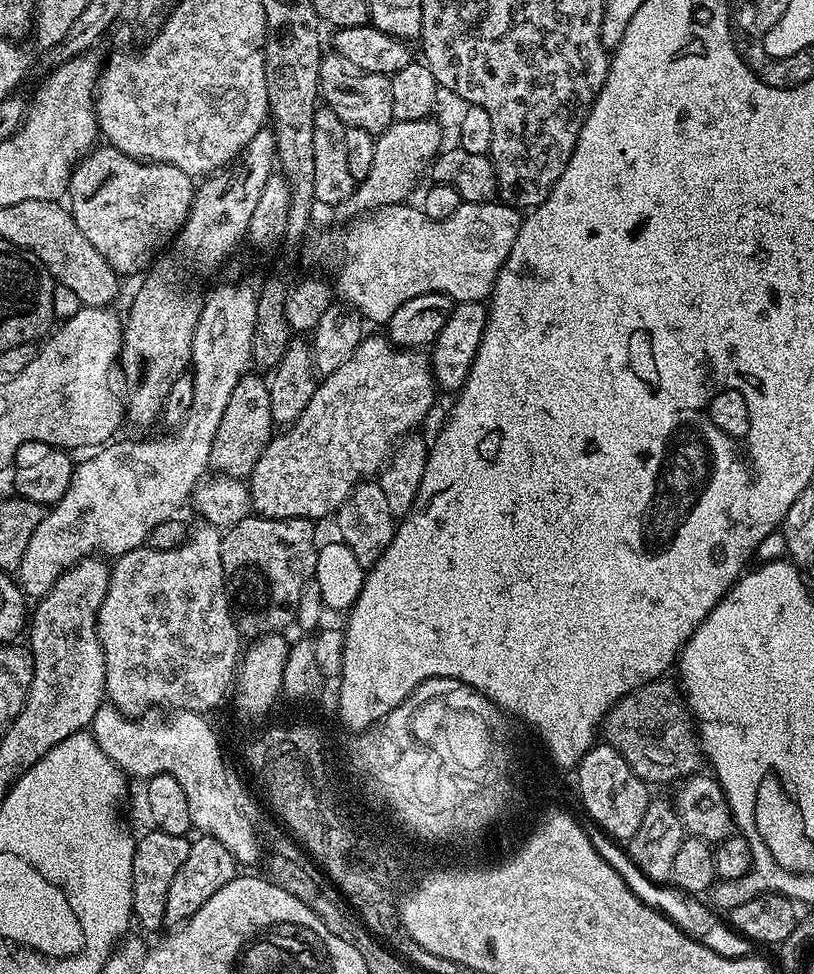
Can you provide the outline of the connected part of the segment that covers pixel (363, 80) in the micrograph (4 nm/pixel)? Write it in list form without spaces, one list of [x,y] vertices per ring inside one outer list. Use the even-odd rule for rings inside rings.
[[[335,50],[329,51],[329,56],[327,53],[320,61],[320,95],[323,103],[330,110],[334,110],[334,114],[338,114],[341,122],[349,128],[361,128],[379,134],[394,123],[394,97],[390,94],[391,85],[389,77],[362,70],[354,66],[354,62],[339,56]]]

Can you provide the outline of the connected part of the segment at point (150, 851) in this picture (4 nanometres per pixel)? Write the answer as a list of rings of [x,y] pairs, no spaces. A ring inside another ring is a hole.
[[[151,831],[136,840],[132,859],[132,914],[135,923],[140,923],[145,928],[145,933],[156,932],[165,927],[166,894],[170,894],[170,882],[174,882],[174,874],[182,870],[182,862],[186,862],[186,854],[190,854],[192,845],[188,836]]]

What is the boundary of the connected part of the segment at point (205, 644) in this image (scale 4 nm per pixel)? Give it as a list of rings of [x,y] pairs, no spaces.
[[[200,522],[197,528],[193,527],[189,531],[188,539],[174,550],[158,550],[151,546],[145,546],[115,557],[110,568],[110,582],[106,590],[106,598],[102,598],[102,606],[98,610],[96,629],[98,630],[98,638],[104,655],[104,665],[106,666],[106,686],[104,691],[107,699],[116,708],[119,708],[123,715],[139,718],[149,710],[155,709],[152,708],[155,704],[165,704],[168,707],[165,709],[168,710],[208,714],[211,713],[211,708],[218,707],[227,696],[229,699],[236,669],[242,659],[242,637],[236,628],[236,617],[232,614],[228,585],[224,583],[222,546],[220,545],[221,535],[221,529],[207,522]]]

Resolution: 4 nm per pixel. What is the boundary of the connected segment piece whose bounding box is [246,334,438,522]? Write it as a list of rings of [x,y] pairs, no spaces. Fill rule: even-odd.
[[[380,334],[380,336],[365,335],[360,345],[354,350],[354,354],[350,354],[350,358],[346,358],[346,362],[342,362],[342,366],[338,366],[338,370],[334,370],[334,374],[323,377],[317,383],[314,390],[314,398],[310,398],[310,406],[306,406],[302,418],[298,418],[295,424],[285,427],[281,431],[284,432],[281,436],[280,433],[273,435],[266,446],[266,450],[262,450],[258,462],[252,468],[252,475],[247,477],[246,480],[248,492],[252,496],[252,507],[255,515],[265,516],[267,520],[306,518],[313,522],[320,522],[323,516],[331,517],[342,506],[342,502],[346,502],[346,498],[354,491],[357,484],[375,477],[383,469],[384,465],[388,463],[392,450],[396,447],[398,441],[409,435],[413,430],[419,429],[416,427],[431,414],[432,407],[436,404],[436,392],[438,393],[438,385],[434,377],[432,377],[432,362],[423,351],[411,348],[397,348],[384,334]]]

